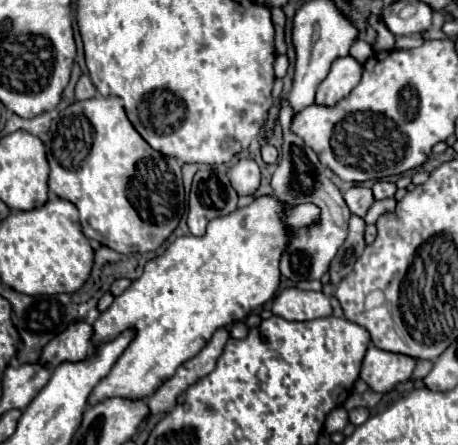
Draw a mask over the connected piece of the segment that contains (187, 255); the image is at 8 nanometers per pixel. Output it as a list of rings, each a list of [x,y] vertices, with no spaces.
[[[258,196],[254,202],[246,208],[236,208],[234,212],[214,218],[208,222],[204,236],[180,236],[176,238],[164,254],[156,256],[144,266],[144,272],[138,280],[132,282],[132,286],[114,298],[112,306],[100,314],[100,318],[94,322],[94,342],[108,342],[116,334],[134,328],[136,338],[130,342],[130,346],[124,350],[124,354],[118,358],[110,374],[94,388],[90,396],[90,404],[100,402],[102,398],[110,396],[122,396],[122,398],[142,398],[146,400],[174,370],[186,362],[186,358],[192,358],[202,350],[202,346],[212,338],[214,330],[220,326],[232,326],[236,320],[242,320],[248,312],[254,308],[266,304],[278,284],[280,284],[280,256],[288,248],[292,234],[296,234],[302,228],[310,228],[318,224],[320,220],[320,208],[316,204],[294,204],[288,206],[280,202],[276,196]]]

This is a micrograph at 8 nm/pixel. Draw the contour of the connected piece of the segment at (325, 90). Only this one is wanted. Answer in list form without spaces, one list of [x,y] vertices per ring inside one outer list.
[[[352,56],[338,58],[332,64],[326,80],[316,90],[316,104],[318,106],[338,104],[360,82],[360,76],[362,76],[362,64],[358,64]]]

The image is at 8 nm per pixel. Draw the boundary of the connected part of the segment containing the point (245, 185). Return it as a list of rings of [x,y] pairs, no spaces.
[[[242,158],[228,170],[228,178],[240,196],[254,194],[260,186],[260,168],[252,158]]]

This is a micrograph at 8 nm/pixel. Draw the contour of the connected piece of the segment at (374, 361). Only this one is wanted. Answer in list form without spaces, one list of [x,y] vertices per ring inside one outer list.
[[[370,344],[362,362],[360,378],[374,392],[388,392],[396,384],[406,382],[412,376],[416,364],[418,364],[416,358],[410,358],[406,354],[386,352]]]

